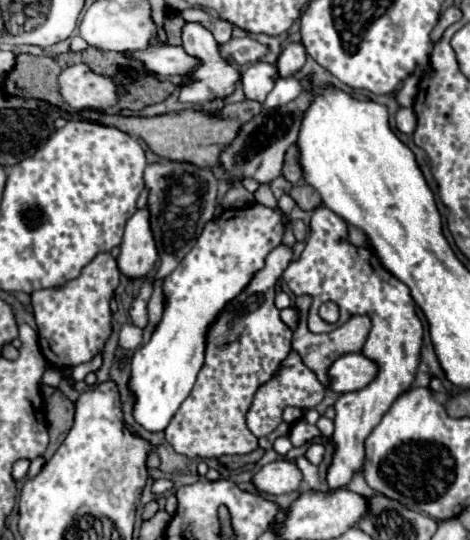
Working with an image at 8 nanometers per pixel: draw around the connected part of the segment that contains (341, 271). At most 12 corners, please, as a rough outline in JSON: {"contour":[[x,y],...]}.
{"contour":[[321,206],[283,272],[313,298],[373,322],[375,380],[335,402],[331,492],[365,468],[365,438],[411,388],[423,326],[409,288]]}

